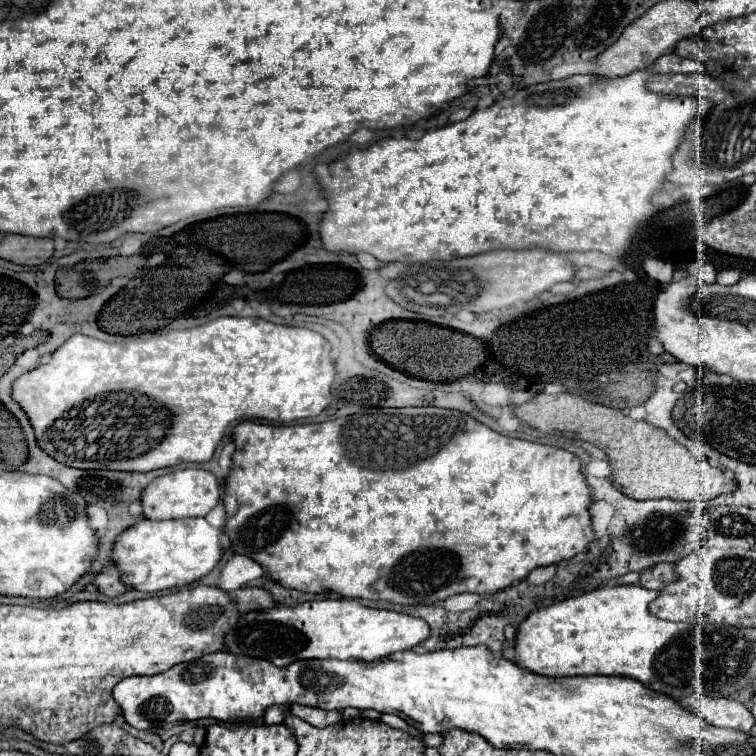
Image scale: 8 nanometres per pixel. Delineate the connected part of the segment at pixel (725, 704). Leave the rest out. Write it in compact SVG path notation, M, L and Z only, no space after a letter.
M702 698L694 710L720 728L740 728L742 732L750 732L754 726L752 712L732 698Z

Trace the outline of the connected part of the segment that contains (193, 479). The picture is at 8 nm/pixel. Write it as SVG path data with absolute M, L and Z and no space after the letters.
M186 468L168 472L148 484L140 498L142 514L148 520L172 520L172 518L198 518L206 516L222 498L222 488L212 472Z

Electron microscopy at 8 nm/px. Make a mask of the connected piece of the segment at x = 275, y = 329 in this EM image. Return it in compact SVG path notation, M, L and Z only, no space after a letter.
M222 316L216 320L210 320L208 324L176 330L176 332L160 332L160 336L132 336L124 342L102 342L84 334L70 336L56 352L52 352L50 360L46 364L40 364L38 368L18 376L12 384L12 400L20 404L20 408L26 412L38 446L52 456L54 460L70 466L70 468L82 468L82 470L128 470L128 472L150 472L166 466L176 466L182 462L208 462L218 446L218 442L224 436L224 430L234 420L244 418L260 418L270 420L278 424L288 424L292 420L312 418L318 416L328 404L330 404L330 386L334 380L334 364L328 358L330 344L318 334L308 328L290 328L266 322L262 318L234 318L234 316Z

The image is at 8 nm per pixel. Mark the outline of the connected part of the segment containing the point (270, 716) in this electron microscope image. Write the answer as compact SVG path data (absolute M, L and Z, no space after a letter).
M270 706L266 710L266 724L278 724L278 722L284 722L286 718L286 712L290 712L290 706Z

